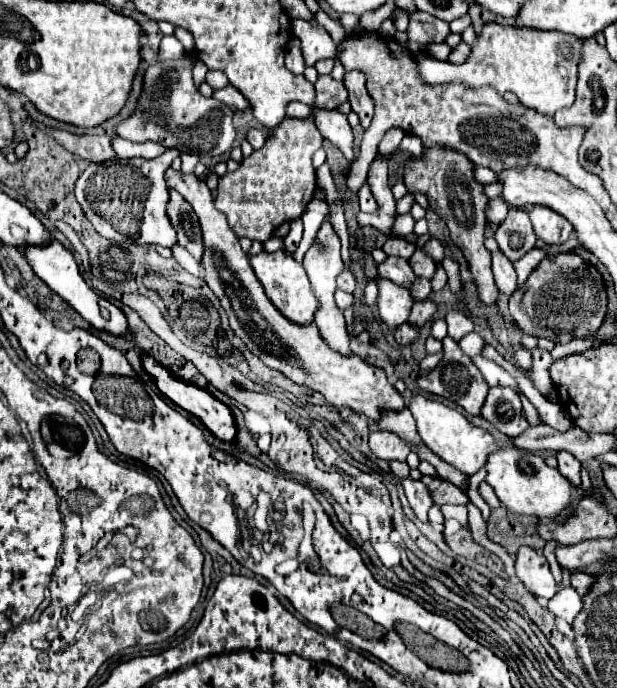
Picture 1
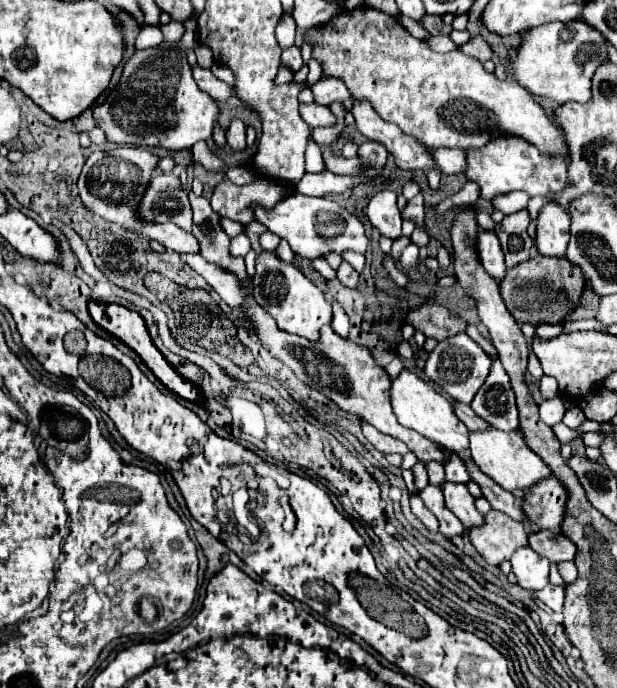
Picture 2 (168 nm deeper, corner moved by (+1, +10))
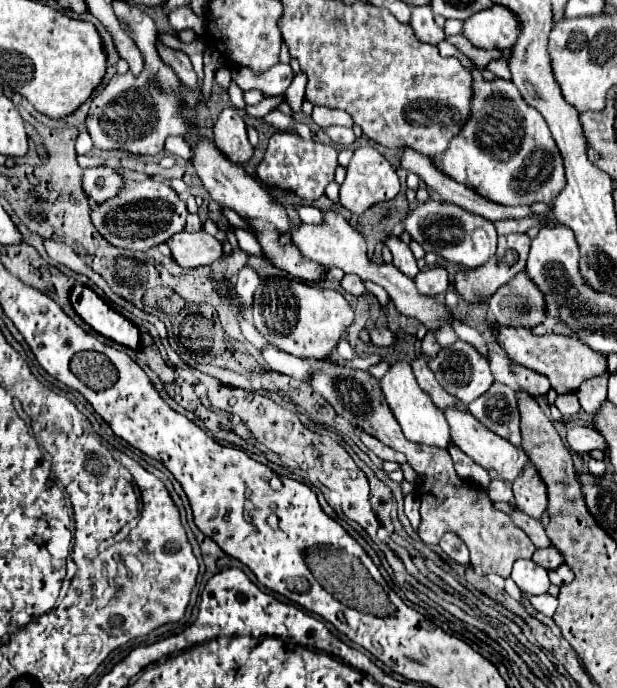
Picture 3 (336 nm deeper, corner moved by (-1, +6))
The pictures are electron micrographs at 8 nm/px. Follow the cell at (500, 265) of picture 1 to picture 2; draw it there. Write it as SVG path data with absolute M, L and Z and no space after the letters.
M480 230L480 234L478 234L478 254L480 254L482 266L486 268L486 272L490 276L494 276L496 280L502 280L506 276L508 268L506 268L502 248L500 248L494 232Z

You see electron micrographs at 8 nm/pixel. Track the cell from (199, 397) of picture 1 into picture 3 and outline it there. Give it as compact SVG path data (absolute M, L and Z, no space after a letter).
M76 284L70 290L70 302L74 312L98 334L128 346L128 348L140 348L140 332L138 328L126 320L122 314L112 310L106 302L102 302L100 296L96 296L94 290L88 286Z

